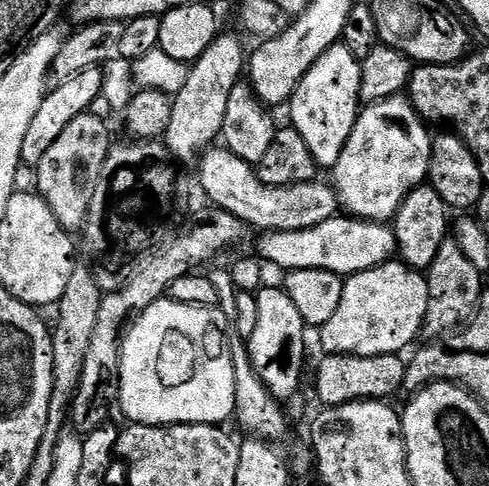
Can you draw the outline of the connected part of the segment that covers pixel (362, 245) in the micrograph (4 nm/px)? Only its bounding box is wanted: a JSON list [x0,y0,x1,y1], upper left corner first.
[258,215,396,275]

